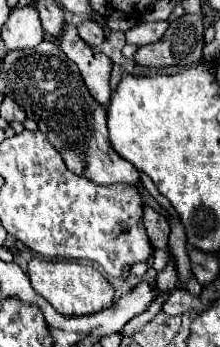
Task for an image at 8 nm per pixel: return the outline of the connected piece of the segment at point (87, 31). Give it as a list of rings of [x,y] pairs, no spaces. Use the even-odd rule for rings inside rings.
[[[86,19],[86,21],[82,21],[82,23],[78,23],[76,25],[76,29],[78,29],[78,35],[88,43],[88,45],[100,45],[102,41],[104,41],[104,31],[102,31],[102,27],[96,23],[96,21],[92,21],[92,19]]]

